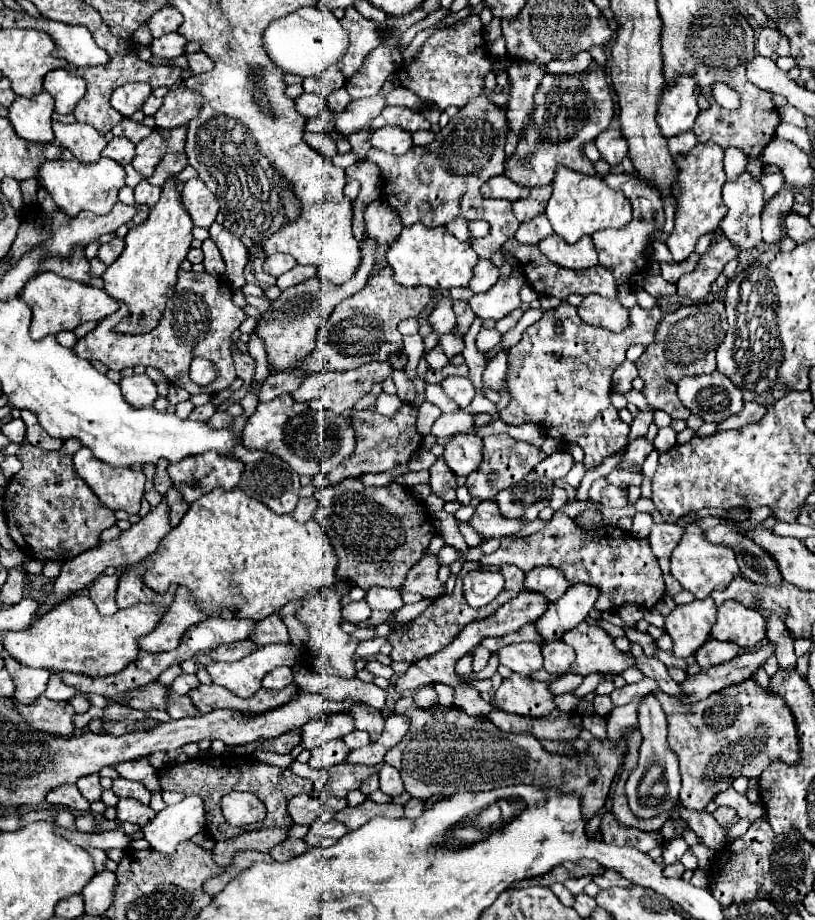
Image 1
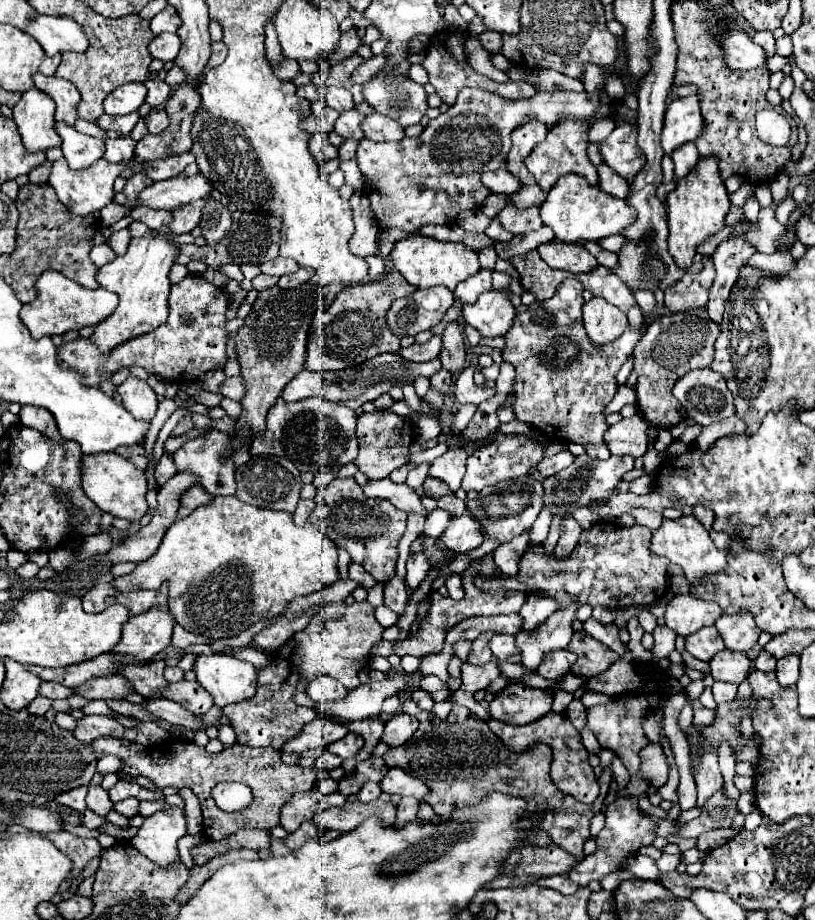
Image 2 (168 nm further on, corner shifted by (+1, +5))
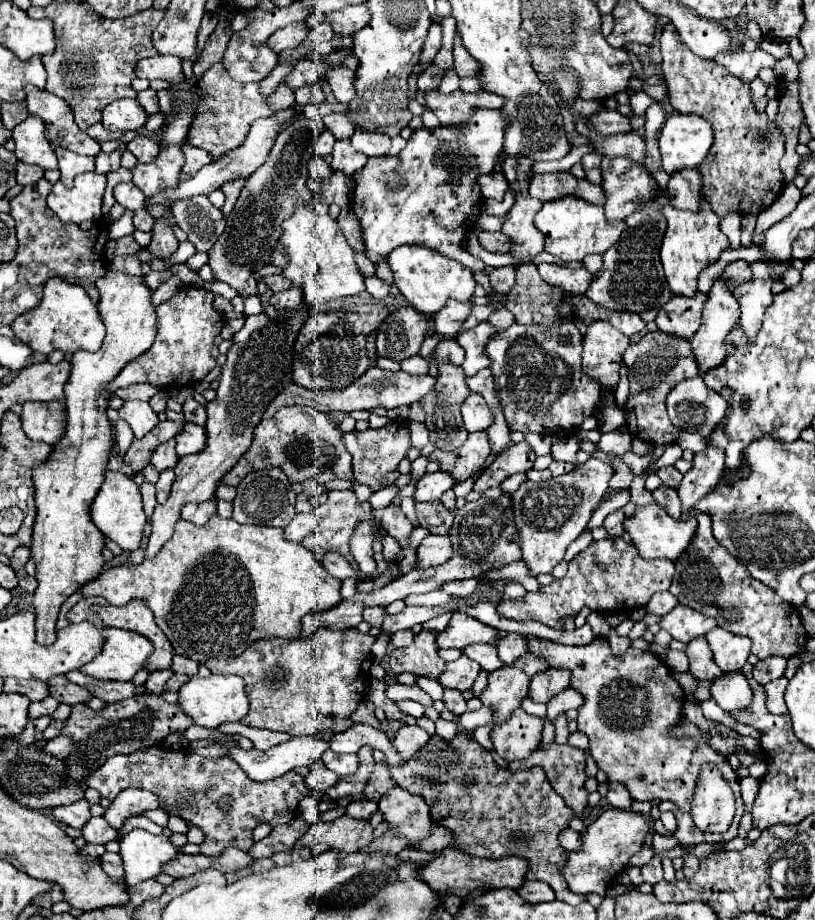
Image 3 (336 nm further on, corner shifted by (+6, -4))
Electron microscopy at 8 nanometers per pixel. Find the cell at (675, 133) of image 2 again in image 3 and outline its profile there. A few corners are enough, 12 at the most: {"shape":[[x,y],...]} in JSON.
{"shape":[[673,113],[659,133],[663,169],[699,167],[711,125]]}

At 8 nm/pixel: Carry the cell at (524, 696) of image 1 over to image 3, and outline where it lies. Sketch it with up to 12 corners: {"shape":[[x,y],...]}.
{"shape":[[515,709],[493,725],[491,741],[505,761],[537,749],[543,719]]}

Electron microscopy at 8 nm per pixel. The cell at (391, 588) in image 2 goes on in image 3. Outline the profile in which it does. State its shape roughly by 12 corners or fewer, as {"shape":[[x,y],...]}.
{"shape":[[383,607],[363,611],[371,627],[381,627],[387,611]]}

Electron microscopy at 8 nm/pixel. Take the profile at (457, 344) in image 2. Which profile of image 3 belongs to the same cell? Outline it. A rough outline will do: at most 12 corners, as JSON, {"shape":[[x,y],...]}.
{"shape":[[439,365],[433,391],[421,399],[437,449],[465,443],[461,419],[469,387],[463,369]]}

